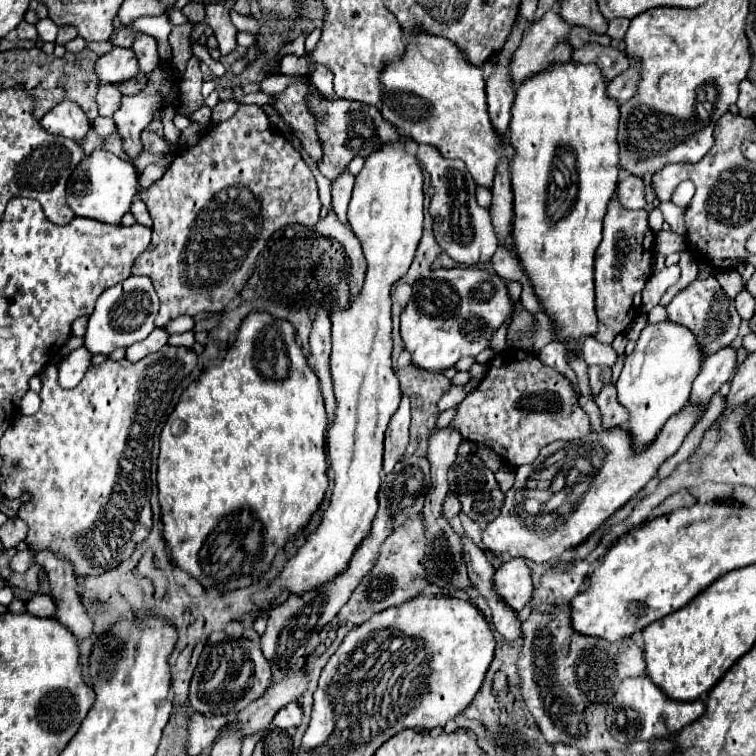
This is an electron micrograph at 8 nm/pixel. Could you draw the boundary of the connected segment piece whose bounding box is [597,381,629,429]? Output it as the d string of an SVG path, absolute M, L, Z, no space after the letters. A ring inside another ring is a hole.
M609 381L605 385L605 389L597 395L597 405L601 409L601 421L603 421L603 427L605 429L627 423L629 413L623 409L623 405L619 405L615 381Z

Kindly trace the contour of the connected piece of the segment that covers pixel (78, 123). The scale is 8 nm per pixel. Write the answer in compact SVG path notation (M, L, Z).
M69 99L61 101L51 111L47 111L45 117L41 119L41 125L47 133L61 135L61 137L67 137L73 141L83 139L91 127L83 109Z

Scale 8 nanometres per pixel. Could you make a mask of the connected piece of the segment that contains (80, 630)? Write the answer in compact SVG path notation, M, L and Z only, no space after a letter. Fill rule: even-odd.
M25 549L25 551L19 551L15 557L11 557L11 569L17 571L17 573L23 573L27 571L27 567L31 563L39 563L41 567L45 567L47 571L47 577L49 577L49 585L51 585L51 597L55 599L57 603L57 621L61 621L63 625L69 625L69 629L73 631L75 637L79 639L89 639L93 635L93 621L91 617L87 617L87 611L81 603L81 595L77 593L77 573L75 573L75 567L69 559L61 559L57 553L53 553L51 549L43 549L43 551L33 551L33 549Z

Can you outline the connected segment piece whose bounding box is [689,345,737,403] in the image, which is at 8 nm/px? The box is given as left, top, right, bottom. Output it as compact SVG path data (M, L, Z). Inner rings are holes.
M723 347L721 351L713 353L703 361L701 373L697 375L697 381L693 385L693 397L689 401L705 403L711 399L711 395L731 379L735 373L735 359L737 359L737 349L735 347Z

